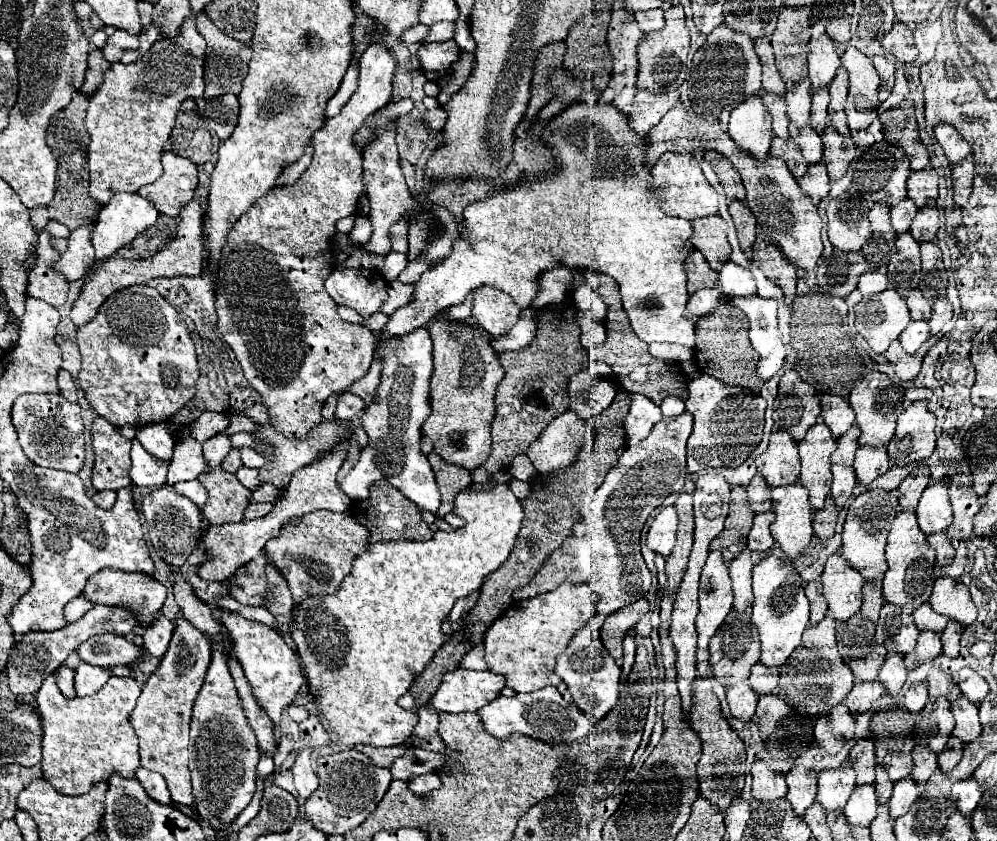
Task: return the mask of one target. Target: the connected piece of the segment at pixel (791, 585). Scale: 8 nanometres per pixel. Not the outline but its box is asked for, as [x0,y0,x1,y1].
[751,556,809,668]

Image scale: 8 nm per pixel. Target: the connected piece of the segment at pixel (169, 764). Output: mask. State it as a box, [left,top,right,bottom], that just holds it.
[131,616,211,806]

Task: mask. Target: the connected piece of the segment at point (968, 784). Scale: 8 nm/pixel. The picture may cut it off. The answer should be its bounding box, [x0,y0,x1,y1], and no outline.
[951,778,981,816]

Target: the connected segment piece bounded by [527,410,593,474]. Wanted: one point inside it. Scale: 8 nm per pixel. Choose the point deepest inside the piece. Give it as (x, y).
(558, 446)

